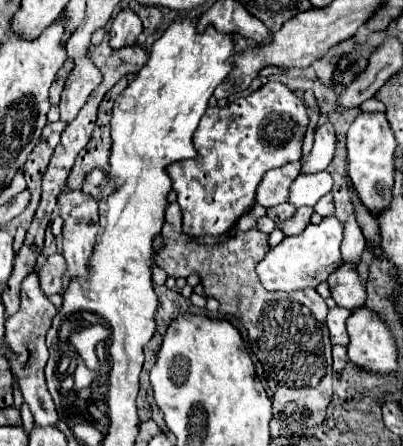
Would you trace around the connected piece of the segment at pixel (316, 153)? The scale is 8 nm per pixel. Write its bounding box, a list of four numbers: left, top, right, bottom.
[302,122,336,174]

